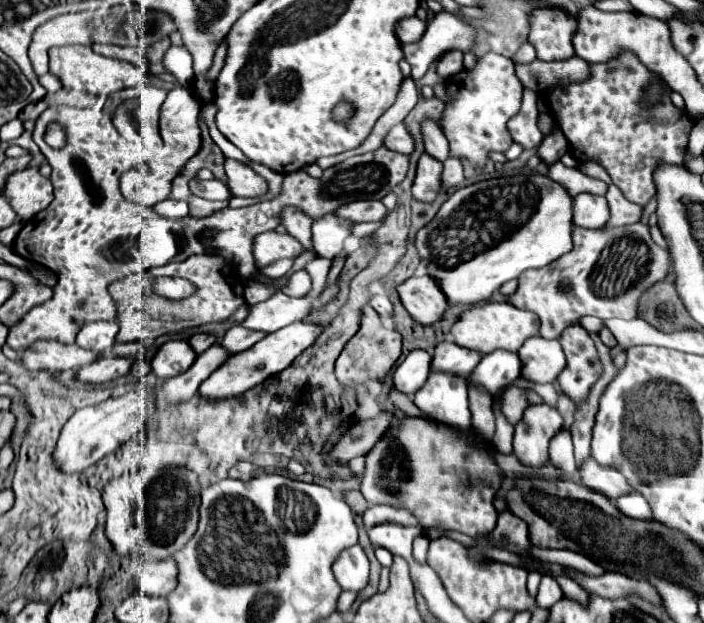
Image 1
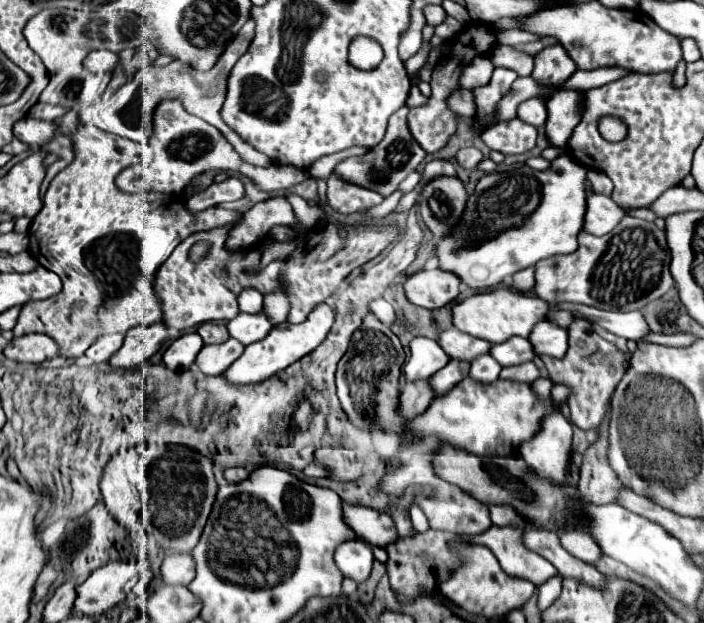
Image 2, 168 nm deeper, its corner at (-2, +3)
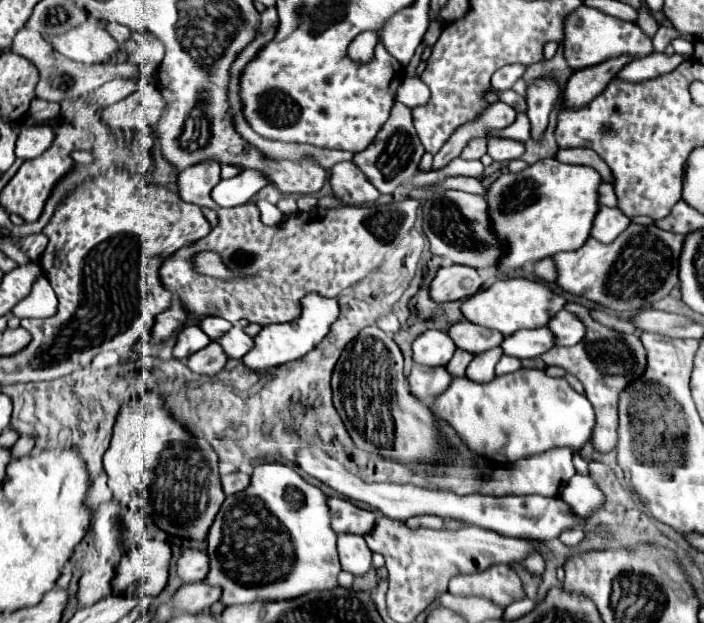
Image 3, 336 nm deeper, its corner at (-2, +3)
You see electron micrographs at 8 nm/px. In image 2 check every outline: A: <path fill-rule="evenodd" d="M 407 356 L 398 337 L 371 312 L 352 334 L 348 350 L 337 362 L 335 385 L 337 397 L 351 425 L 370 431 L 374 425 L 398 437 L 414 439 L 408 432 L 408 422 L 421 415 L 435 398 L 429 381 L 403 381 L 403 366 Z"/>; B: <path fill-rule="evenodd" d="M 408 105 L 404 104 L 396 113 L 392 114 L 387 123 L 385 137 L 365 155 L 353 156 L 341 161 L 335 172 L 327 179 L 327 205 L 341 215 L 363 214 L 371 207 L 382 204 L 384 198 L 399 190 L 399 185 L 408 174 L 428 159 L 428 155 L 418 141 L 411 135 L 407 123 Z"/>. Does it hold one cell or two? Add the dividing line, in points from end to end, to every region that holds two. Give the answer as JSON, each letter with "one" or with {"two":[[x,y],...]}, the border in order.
{"A":{"two":[[402,380],[398,396],[398,409],[408,420]]},"B":{"two":[[334,172],[348,182],[365,186],[385,197]]}}

